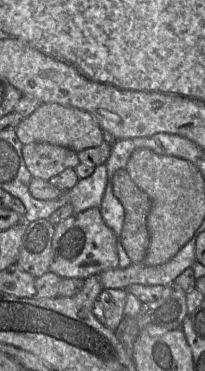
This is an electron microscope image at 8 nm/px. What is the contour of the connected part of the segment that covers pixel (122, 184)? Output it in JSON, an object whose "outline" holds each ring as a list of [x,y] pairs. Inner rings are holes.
{"outline":[[[125,169],[116,171],[110,182],[112,191],[125,212],[120,242],[132,263],[140,264],[149,246],[147,216],[150,210],[150,199],[131,180]]]}

